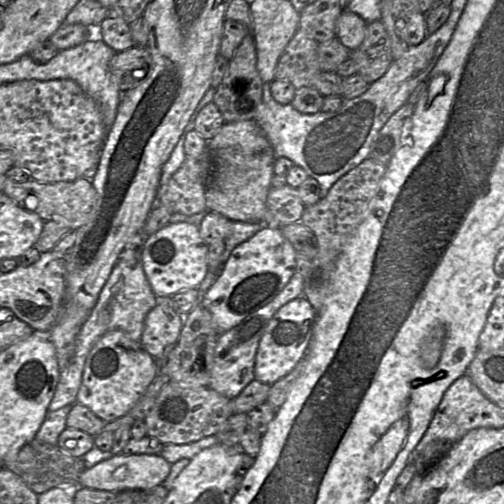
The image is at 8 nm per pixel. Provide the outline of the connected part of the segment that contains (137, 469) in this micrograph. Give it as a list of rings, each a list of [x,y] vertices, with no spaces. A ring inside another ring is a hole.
[[[120,453],[108,460],[104,460],[92,468],[86,469],[80,475],[78,484],[82,487],[105,490],[149,490],[162,484],[170,473],[171,465],[160,454],[132,454]]]

